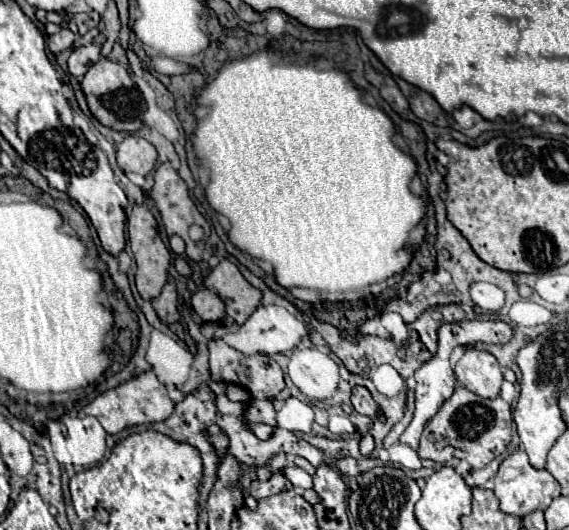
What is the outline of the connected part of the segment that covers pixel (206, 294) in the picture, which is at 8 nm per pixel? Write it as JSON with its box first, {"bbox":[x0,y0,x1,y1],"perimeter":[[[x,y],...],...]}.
{"bbox":[191,289,225,323],"perimeter":[[[199,289],[191,297],[191,305],[195,313],[205,321],[205,323],[215,323],[225,317],[225,305],[221,297],[209,289]]]}

